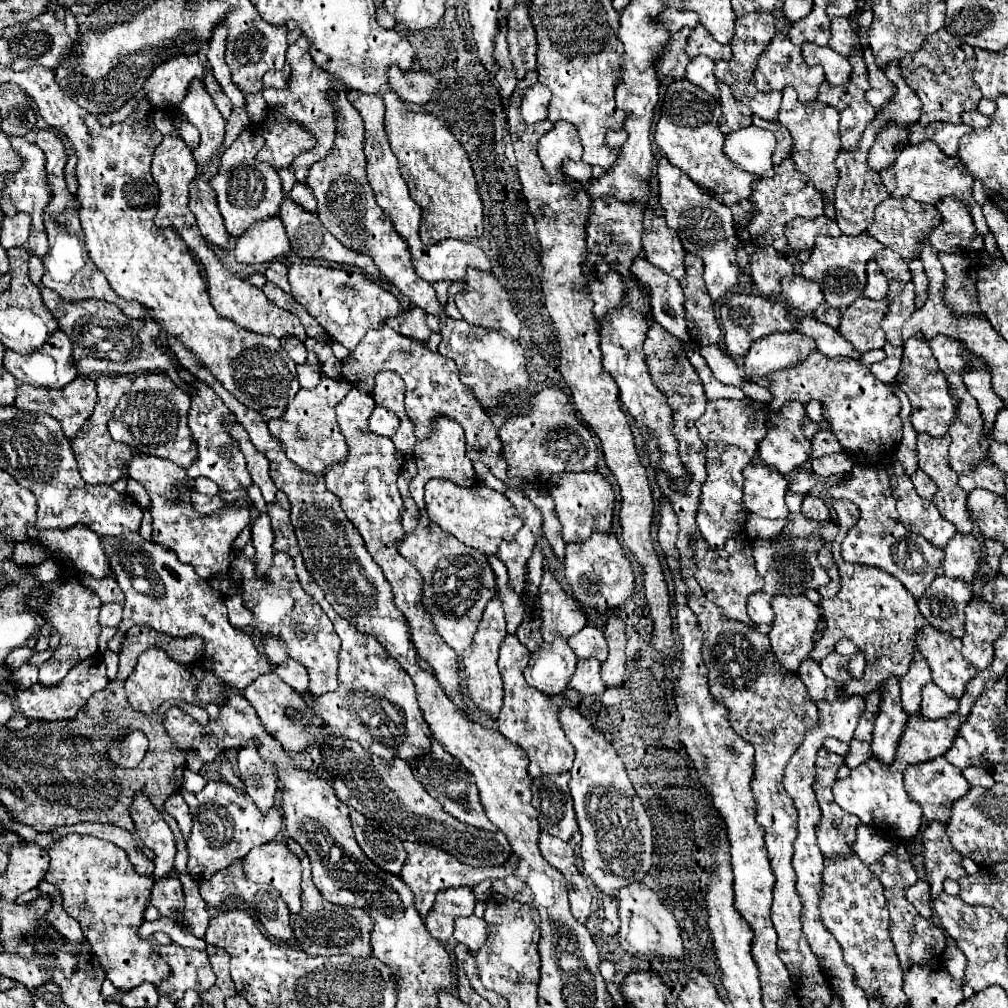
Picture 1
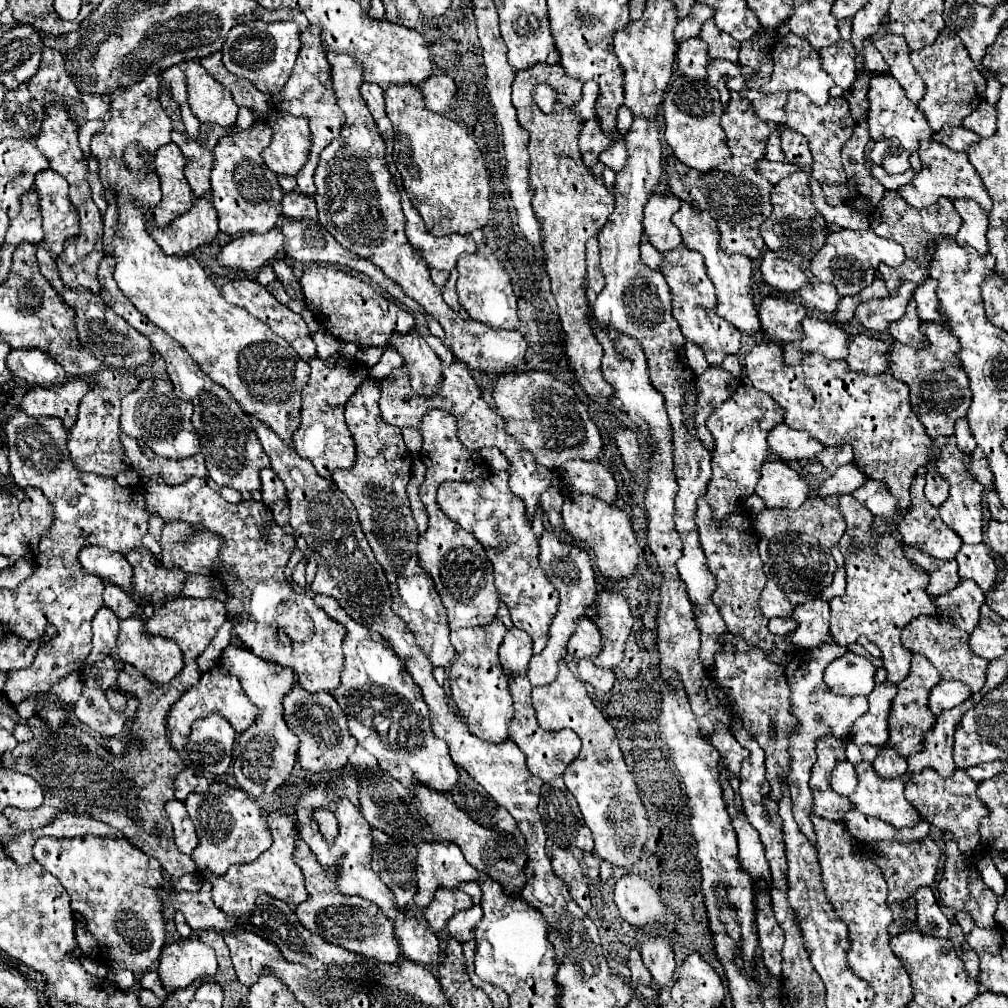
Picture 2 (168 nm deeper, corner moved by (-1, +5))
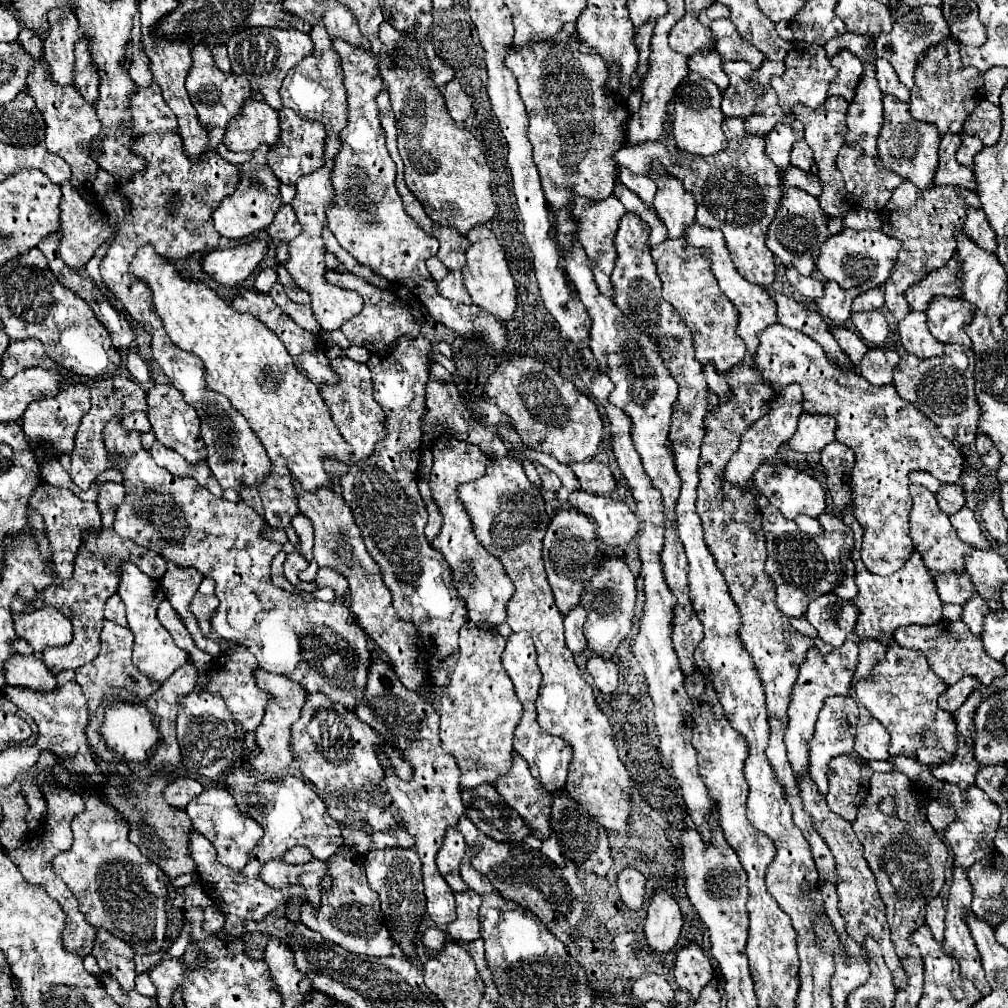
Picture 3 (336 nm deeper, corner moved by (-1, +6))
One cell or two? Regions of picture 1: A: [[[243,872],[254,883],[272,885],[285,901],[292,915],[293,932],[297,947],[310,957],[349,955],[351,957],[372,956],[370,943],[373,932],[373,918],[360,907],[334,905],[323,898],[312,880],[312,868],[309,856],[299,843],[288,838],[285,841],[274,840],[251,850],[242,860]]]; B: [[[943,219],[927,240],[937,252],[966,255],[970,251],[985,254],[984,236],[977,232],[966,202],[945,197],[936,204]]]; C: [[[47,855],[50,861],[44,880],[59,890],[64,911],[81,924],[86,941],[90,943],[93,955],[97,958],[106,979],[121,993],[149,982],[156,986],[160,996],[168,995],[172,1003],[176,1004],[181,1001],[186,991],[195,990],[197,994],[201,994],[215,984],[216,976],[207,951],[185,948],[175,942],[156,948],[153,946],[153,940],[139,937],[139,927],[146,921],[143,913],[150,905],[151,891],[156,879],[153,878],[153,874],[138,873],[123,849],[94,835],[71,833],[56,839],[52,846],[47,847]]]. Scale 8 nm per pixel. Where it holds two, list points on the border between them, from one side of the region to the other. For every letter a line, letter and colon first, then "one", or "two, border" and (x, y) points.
A: two, border (286, 840), (286, 845), (299, 860), (301, 866), (301, 907), (292, 915)
B: one
C: two, border (157, 948), (157, 953), (170, 970), (167, 976), (156, 986)

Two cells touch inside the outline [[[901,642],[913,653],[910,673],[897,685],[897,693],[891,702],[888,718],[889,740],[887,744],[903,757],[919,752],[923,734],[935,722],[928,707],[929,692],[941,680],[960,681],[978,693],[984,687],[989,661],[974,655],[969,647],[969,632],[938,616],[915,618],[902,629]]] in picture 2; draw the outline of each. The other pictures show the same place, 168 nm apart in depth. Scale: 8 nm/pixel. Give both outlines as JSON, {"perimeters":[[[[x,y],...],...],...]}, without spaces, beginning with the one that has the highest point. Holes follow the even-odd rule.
{"perimeters":[[[[923,615],[902,629],[901,642],[910,652],[926,657],[938,670],[941,680],[963,682],[970,687],[972,693],[978,693],[984,687],[989,661],[979,658],[970,651],[969,632],[961,630],[959,626],[936,615]]],[[[913,653],[910,673],[897,685],[897,693],[891,702],[888,718],[889,740],[887,744],[898,750],[903,757],[919,752],[923,734],[935,722],[935,716],[930,713],[928,707],[928,698],[932,687],[940,681],[941,677],[936,667],[926,657]]]]}

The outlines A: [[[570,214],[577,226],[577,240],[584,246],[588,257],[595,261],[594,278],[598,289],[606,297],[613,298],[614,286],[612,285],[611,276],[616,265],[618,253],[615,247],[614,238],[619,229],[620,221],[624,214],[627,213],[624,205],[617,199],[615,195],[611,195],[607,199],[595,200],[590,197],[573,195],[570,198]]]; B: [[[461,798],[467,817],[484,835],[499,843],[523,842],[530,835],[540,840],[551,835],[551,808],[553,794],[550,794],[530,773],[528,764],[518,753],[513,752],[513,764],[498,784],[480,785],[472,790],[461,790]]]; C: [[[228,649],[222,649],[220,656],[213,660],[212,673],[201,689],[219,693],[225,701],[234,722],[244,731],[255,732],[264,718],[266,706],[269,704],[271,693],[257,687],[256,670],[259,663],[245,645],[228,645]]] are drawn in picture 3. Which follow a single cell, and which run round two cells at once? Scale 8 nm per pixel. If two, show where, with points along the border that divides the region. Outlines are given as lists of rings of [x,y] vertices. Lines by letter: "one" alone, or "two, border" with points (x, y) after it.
A: one
B: two, border (495, 786), (494, 788), (497, 793), (523, 819), (532, 834)
C: one

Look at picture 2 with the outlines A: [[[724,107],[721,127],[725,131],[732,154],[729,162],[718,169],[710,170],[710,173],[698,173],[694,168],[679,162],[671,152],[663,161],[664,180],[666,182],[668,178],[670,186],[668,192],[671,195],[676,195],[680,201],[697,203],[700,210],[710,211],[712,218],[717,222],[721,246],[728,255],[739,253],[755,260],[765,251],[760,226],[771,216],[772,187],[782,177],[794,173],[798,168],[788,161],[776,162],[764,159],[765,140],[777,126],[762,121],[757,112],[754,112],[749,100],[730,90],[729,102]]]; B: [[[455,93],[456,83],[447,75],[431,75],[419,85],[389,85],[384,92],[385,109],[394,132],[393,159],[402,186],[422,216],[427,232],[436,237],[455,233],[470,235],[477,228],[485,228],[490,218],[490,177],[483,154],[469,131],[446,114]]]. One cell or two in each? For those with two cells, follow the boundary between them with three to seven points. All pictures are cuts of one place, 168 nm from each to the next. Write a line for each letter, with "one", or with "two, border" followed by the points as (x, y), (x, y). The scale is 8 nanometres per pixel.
A: two, border (763, 159), (756, 163), (755, 172), (759, 176), (763, 176), (772, 185)
B: two, border (419, 85), (418, 89), (421, 93), (422, 104), (427, 109), (445, 114)

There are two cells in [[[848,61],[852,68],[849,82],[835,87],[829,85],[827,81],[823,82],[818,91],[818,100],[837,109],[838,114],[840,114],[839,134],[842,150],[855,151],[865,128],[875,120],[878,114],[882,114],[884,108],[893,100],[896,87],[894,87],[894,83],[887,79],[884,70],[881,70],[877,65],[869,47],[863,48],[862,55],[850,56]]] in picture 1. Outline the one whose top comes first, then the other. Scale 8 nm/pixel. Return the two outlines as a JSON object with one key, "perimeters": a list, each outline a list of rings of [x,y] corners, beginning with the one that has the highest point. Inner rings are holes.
{"perimeters":[[[[869,47],[863,48],[862,56],[867,66],[869,78],[869,90],[866,91],[865,99],[875,108],[876,114],[882,114],[884,108],[893,100],[896,93],[896,87],[887,76],[884,70],[875,62],[872,50]]],[[[852,55],[848,58],[851,64],[852,72],[849,82],[845,85],[833,87],[827,81],[821,84],[818,91],[818,100],[825,105],[835,107],[838,114],[840,114],[840,131],[842,150],[855,151],[857,150],[858,142],[861,140],[863,131],[872,123],[877,114],[875,108],[865,99],[866,91],[869,90],[869,78],[867,66],[862,55]]]]}

